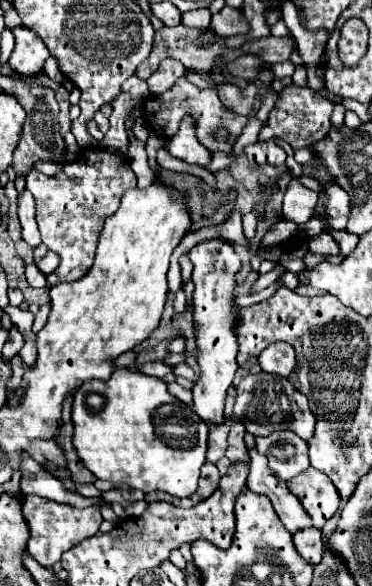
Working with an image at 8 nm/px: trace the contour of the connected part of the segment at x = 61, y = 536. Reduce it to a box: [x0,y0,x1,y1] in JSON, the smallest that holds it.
[23,495,103,569]

